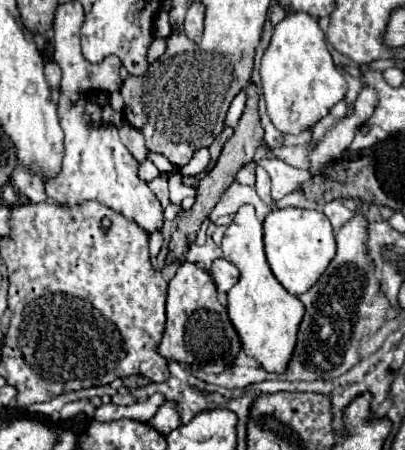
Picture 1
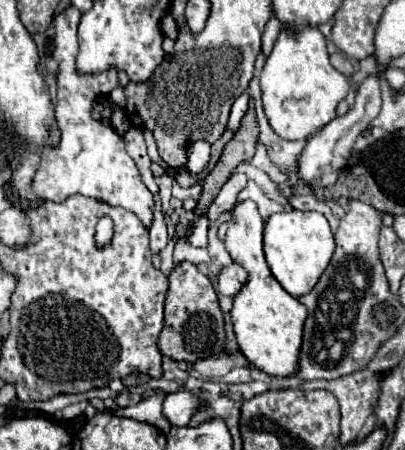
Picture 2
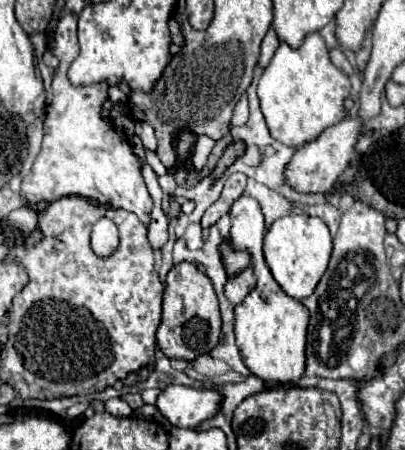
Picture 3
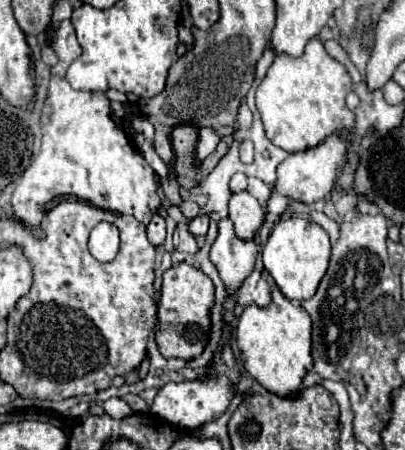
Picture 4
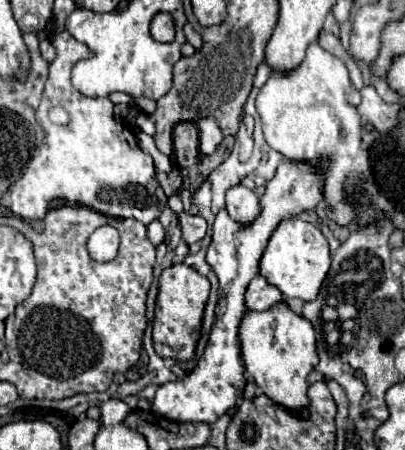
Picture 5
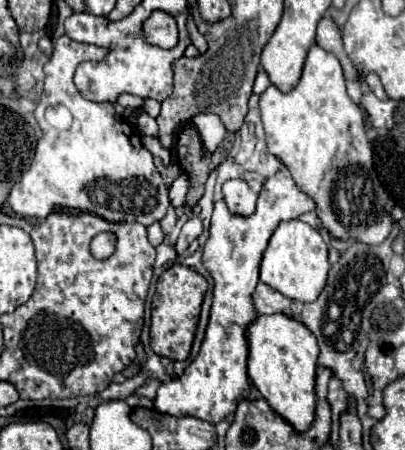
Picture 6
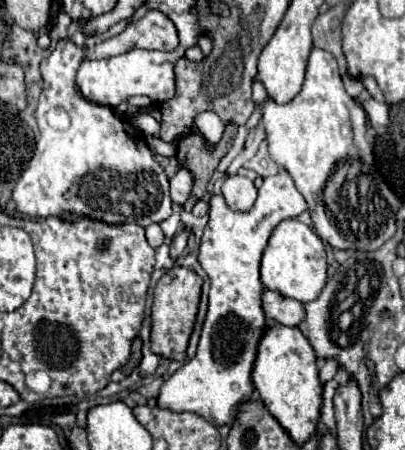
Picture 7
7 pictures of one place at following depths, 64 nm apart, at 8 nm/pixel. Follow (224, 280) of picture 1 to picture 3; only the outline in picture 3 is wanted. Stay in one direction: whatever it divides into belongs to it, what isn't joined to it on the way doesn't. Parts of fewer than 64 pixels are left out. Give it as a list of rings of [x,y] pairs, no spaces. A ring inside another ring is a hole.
[[[246,268],[240,274],[226,278],[224,296],[232,302],[232,306],[236,306],[246,298],[246,294],[252,290],[252,286],[254,286],[254,272],[252,272],[252,268]]]

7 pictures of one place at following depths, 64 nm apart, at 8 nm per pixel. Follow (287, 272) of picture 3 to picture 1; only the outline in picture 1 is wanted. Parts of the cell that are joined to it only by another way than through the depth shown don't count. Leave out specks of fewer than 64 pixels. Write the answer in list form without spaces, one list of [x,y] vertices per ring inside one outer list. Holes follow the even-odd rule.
[[[300,208],[272,210],[264,218],[264,248],[274,276],[294,296],[308,292],[336,256],[334,230],[324,212],[318,210]]]

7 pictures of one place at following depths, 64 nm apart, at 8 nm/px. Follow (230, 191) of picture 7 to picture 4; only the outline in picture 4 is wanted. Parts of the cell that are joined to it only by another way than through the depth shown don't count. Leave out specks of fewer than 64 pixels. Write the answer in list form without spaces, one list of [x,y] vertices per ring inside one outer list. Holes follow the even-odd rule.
[[[244,190],[230,196],[230,220],[234,224],[236,236],[240,240],[252,242],[264,222],[264,212],[258,200]]]

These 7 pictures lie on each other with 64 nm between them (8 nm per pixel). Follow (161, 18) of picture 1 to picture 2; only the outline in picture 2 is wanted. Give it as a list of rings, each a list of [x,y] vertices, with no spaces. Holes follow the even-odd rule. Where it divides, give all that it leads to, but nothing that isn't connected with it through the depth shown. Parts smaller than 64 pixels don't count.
[[[168,12],[164,14],[164,20],[160,20],[160,28],[162,28],[162,32],[164,32],[168,38],[176,40],[176,36],[178,36],[178,30],[176,30],[176,22],[174,22],[174,18],[172,18]]]

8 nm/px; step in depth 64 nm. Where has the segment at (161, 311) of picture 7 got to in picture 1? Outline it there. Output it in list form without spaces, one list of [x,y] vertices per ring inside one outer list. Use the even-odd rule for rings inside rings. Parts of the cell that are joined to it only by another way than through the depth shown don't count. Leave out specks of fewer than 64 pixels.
[[[184,262],[168,284],[166,298],[166,330],[164,338],[158,346],[158,352],[166,360],[174,360],[180,364],[234,364],[238,352],[242,350],[240,338],[228,318],[228,310],[220,304],[216,284],[212,276],[196,264]]]

